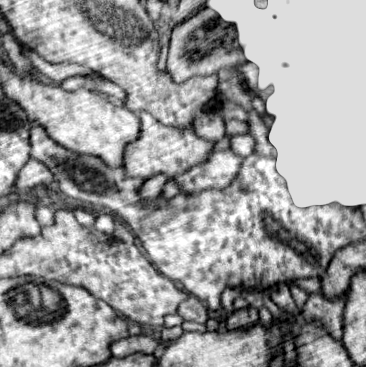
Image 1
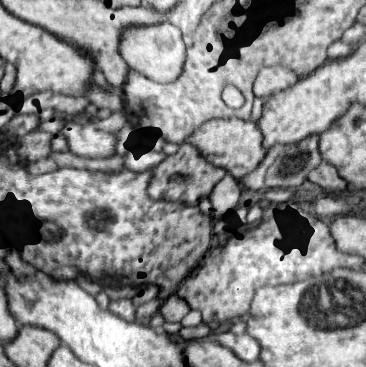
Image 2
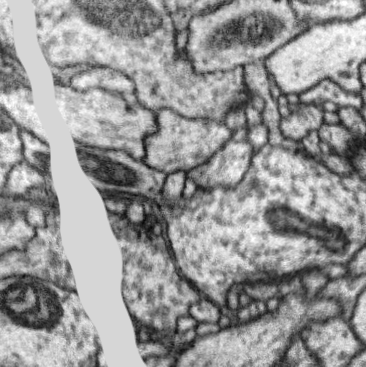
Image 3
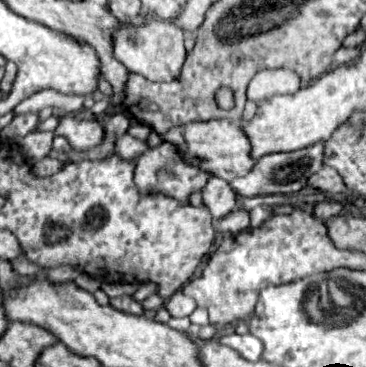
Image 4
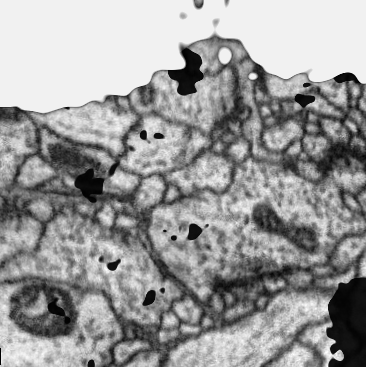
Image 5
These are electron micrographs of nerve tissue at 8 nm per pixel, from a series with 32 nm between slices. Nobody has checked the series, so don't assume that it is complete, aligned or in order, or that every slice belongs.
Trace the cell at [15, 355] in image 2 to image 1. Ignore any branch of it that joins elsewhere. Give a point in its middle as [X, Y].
[325, 361]

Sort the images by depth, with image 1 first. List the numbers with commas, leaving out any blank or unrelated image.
1, 3, 5, 4, 2

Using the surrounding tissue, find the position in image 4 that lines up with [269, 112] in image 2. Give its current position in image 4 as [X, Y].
[262, 119]

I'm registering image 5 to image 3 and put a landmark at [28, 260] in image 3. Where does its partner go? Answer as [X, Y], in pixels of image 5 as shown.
[39, 262]

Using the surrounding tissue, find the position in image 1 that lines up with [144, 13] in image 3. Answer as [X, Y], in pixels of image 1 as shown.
[135, 25]

